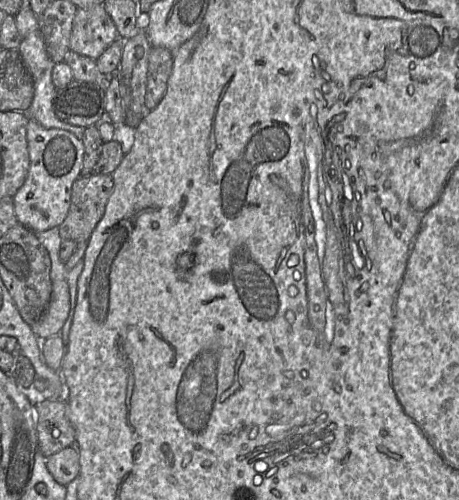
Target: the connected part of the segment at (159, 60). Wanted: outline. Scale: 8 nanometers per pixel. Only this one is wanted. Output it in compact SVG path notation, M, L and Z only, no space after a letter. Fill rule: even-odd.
M151 47L145 95L147 112L153 110L165 95L167 81L172 72L173 59L170 50L163 47Z

